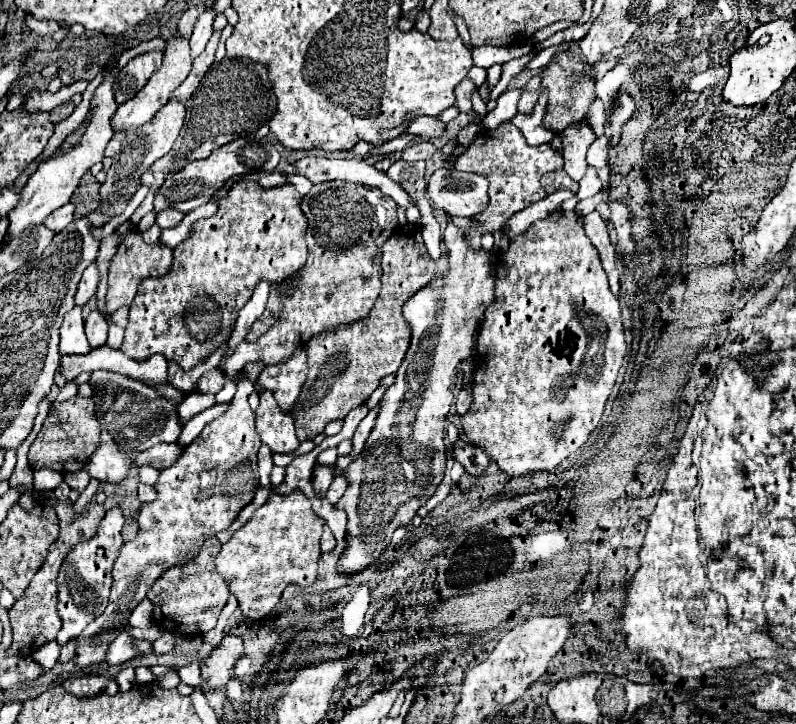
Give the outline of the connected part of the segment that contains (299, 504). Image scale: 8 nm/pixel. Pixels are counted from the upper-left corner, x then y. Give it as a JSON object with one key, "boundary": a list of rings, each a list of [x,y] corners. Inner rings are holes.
{"boundary":[[[272,488],[270,500],[260,506],[226,544],[222,544],[214,564],[228,582],[230,594],[236,596],[244,618],[266,620],[288,584],[306,588],[316,580],[322,526],[324,520],[312,510],[312,502],[300,490],[284,496]]]}

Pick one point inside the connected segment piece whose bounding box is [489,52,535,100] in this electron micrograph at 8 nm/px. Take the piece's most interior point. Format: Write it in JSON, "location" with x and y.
{"location":[512,68]}

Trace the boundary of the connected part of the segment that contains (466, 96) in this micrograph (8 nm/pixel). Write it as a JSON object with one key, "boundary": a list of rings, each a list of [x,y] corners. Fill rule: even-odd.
{"boundary":[[[464,78],[456,88],[456,106],[460,108],[462,114],[472,114],[474,112],[472,102],[470,102],[474,90],[476,90],[476,86],[474,86],[474,82],[470,78]]]}

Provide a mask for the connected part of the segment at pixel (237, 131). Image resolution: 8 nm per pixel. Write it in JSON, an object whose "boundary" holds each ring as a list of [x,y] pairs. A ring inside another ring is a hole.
{"boundary":[[[222,58],[220,62],[214,62],[208,74],[202,78],[200,86],[194,90],[192,98],[188,100],[186,120],[170,154],[156,160],[140,176],[140,186],[158,190],[170,174],[182,170],[186,164],[210,156],[212,150],[236,138],[256,134],[260,126],[270,122],[274,112],[276,96],[268,78],[268,66],[252,62],[248,58]]]}

